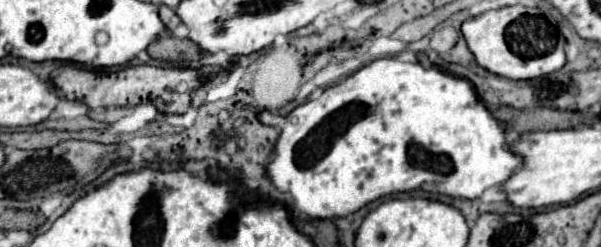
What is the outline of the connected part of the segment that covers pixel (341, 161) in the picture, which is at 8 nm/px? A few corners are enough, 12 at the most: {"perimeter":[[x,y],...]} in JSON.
{"perimeter":[[373,60],[283,116],[265,176],[313,220],[523,162],[469,80]]}

